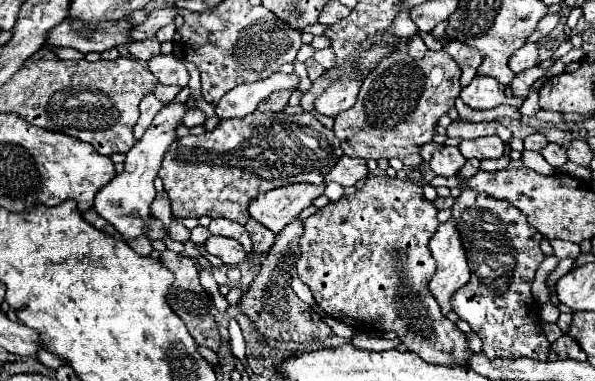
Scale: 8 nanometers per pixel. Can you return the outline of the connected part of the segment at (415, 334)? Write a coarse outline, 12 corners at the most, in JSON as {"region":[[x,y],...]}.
{"region":[[371,177],[303,221],[299,279],[327,315],[465,365],[427,287],[437,209]]}

